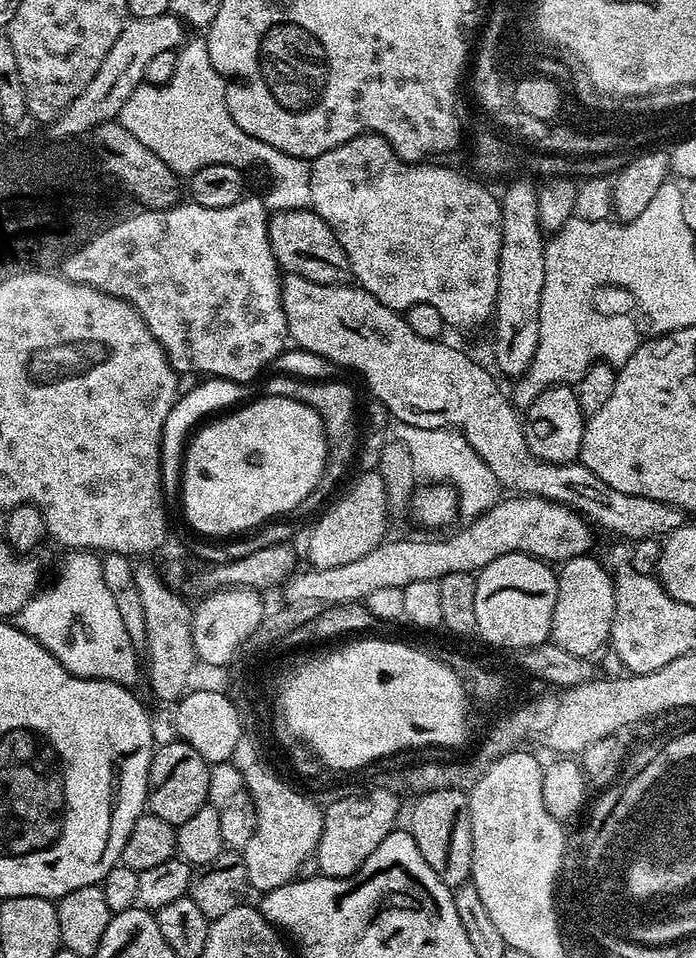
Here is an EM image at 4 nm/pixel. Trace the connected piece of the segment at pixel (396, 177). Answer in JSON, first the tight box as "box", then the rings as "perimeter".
{"box":[310,132,502,328],"perimeter":[[[365,132],[363,136],[350,138],[350,142],[342,142],[342,146],[334,146],[334,150],[326,150],[311,161],[310,170],[310,205],[312,211],[317,212],[334,230],[334,238],[346,250],[346,258],[352,267],[352,276],[359,287],[365,288],[378,302],[388,308],[403,310],[414,306],[418,302],[426,302],[426,306],[434,306],[438,314],[442,314],[445,325],[452,328],[476,328],[479,324],[487,325],[493,315],[498,294],[498,258],[502,250],[502,214],[500,201],[488,188],[483,188],[476,180],[463,176],[456,168],[443,168],[440,162],[409,162],[402,160],[399,154],[390,146],[385,136],[377,136],[374,132]]]}

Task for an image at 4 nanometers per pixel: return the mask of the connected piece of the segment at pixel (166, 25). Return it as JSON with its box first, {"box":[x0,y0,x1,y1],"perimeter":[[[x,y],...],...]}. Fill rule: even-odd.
{"box":[51,15,186,142],"perimeter":[[[167,15],[158,18],[129,19],[125,24],[122,34],[118,34],[118,42],[110,46],[110,54],[102,58],[102,66],[98,66],[98,74],[90,78],[86,90],[66,106],[66,110],[59,118],[51,121],[51,139],[56,142],[64,142],[68,136],[80,136],[91,133],[102,123],[110,123],[119,117],[122,106],[126,106],[126,98],[134,94],[137,82],[145,79],[147,67],[158,54],[163,51],[177,51],[185,43],[186,26],[177,16]]]}

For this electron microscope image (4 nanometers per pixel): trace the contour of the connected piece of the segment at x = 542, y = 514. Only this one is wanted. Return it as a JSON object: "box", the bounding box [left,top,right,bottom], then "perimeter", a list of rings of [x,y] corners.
{"box":[282,494,593,606],"perimeter":[[[512,494],[507,497],[497,499],[496,505],[490,510],[486,510],[480,516],[473,516],[467,521],[465,528],[457,530],[453,536],[448,536],[445,540],[392,540],[385,539],[384,543],[374,546],[370,554],[365,554],[362,558],[357,558],[355,562],[346,562],[346,566],[334,566],[330,570],[309,567],[308,572],[295,571],[282,584],[284,590],[284,600],[287,603],[298,602],[318,602],[323,606],[330,604],[354,604],[362,602],[366,594],[372,593],[385,586],[398,586],[405,588],[410,586],[410,582],[422,582],[423,580],[439,580],[446,574],[456,574],[458,572],[479,573],[481,568],[486,567],[494,558],[502,554],[511,552],[525,552],[527,556],[537,556],[545,562],[563,562],[575,556],[587,556],[592,549],[593,525],[589,524],[584,517],[578,515],[573,508],[567,508],[561,504],[550,502],[541,496],[522,496]]]}

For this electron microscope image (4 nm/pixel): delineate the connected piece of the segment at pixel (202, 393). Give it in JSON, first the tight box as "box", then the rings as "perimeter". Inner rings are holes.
{"box":[160,377,253,500],"perimeter":[[[209,377],[202,380],[192,390],[184,393],[177,399],[175,406],[167,415],[163,426],[162,442],[160,443],[160,478],[161,491],[165,499],[172,500],[177,497],[183,475],[184,454],[187,449],[187,440],[193,431],[192,426],[201,423],[210,412],[219,413],[231,409],[253,397],[253,385],[251,383],[238,383],[236,380],[222,379],[220,377]]]}

